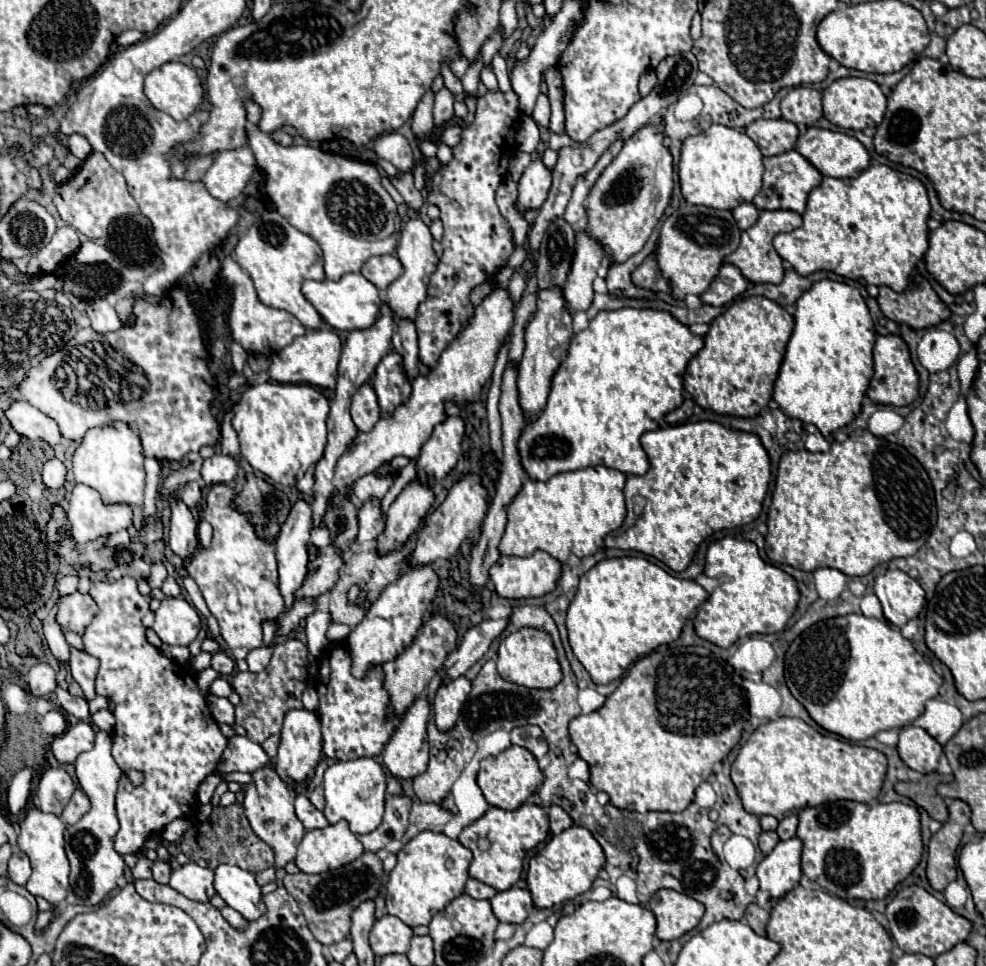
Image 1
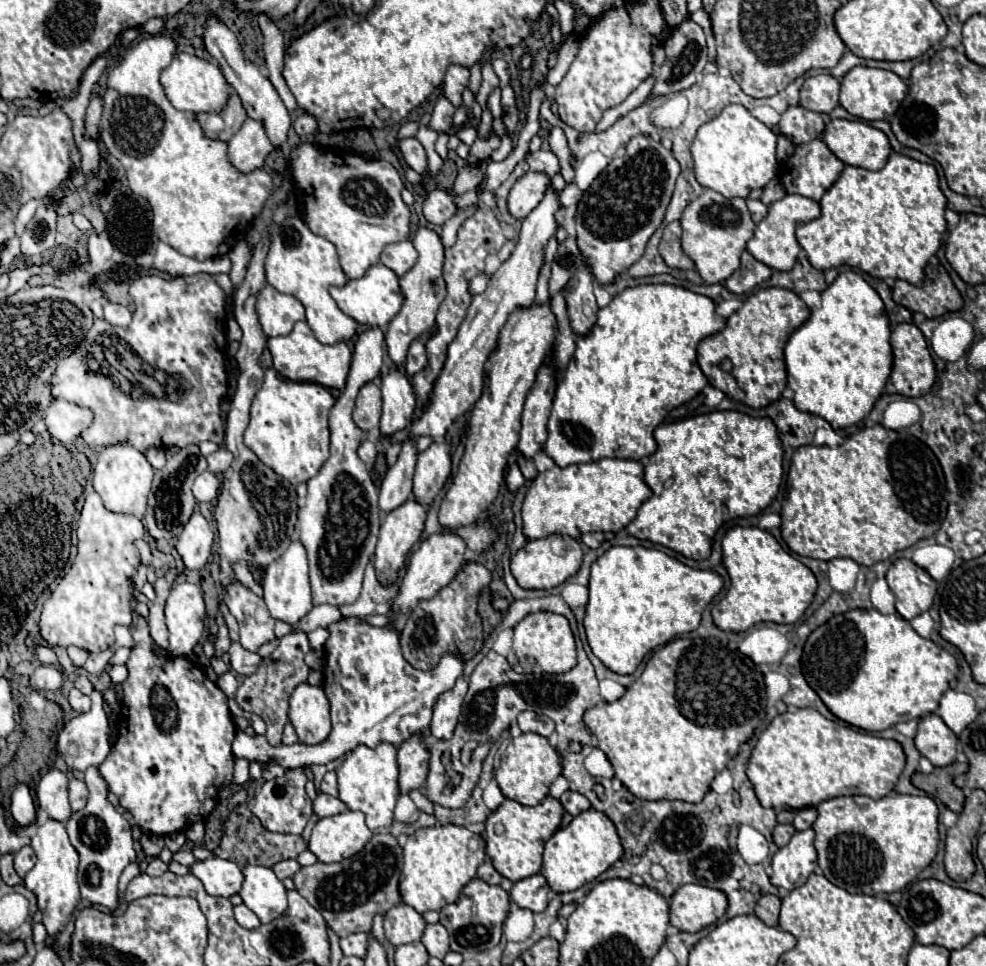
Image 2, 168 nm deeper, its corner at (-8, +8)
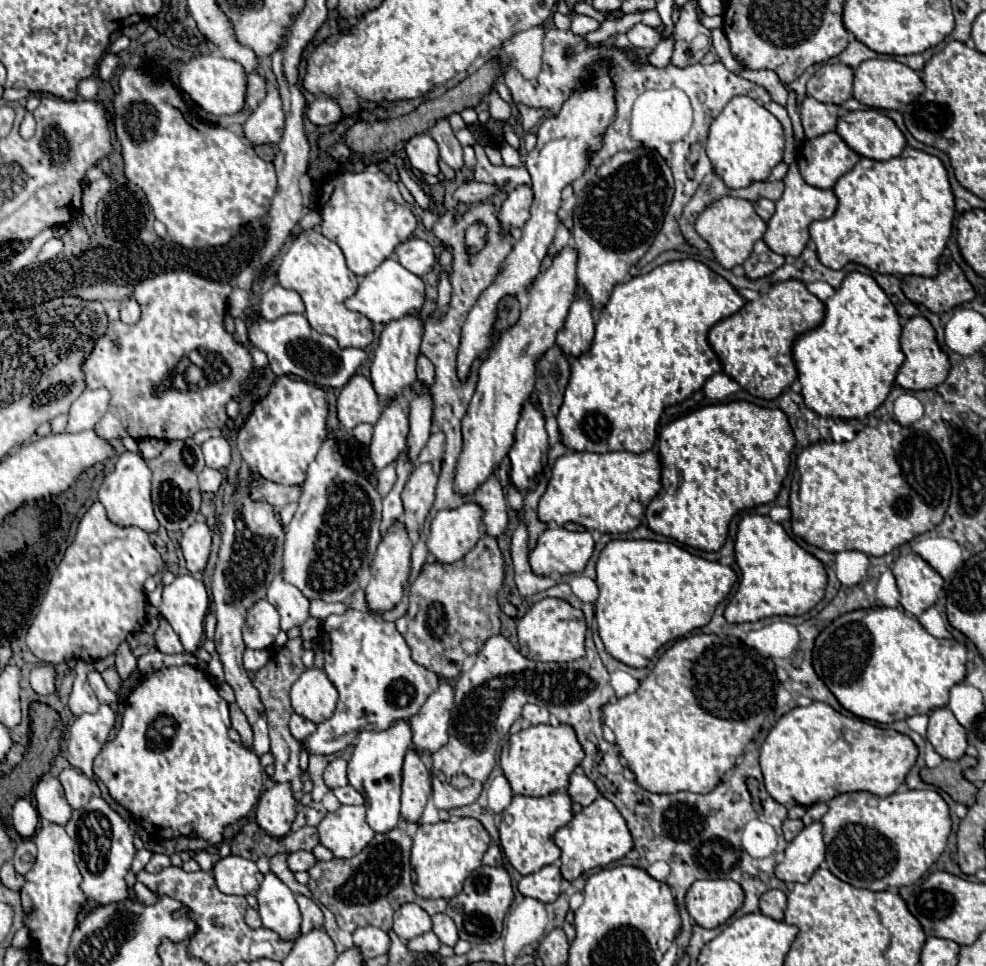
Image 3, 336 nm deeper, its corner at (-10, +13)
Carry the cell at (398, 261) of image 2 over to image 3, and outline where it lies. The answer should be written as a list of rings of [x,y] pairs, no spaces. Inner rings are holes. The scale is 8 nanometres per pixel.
[[[408,239],[404,241],[402,245],[398,245],[396,249],[396,255],[398,255],[398,261],[408,269],[412,271],[414,275],[418,277],[424,277],[428,271],[434,269],[436,265],[436,255],[434,255],[434,249],[428,241],[424,239]]]

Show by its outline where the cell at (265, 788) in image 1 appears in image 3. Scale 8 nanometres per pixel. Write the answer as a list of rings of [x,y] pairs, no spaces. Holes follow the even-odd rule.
[[[274,783],[260,797],[256,805],[256,823],[272,837],[282,837],[290,831],[296,819],[296,801],[292,801],[292,789],[288,785]]]

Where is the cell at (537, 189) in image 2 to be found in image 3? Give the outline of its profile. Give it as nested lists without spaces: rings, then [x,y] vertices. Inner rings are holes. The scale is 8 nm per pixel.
[[[516,185],[508,197],[504,199],[500,213],[498,213],[498,221],[504,229],[504,233],[522,227],[528,217],[530,217],[530,205],[532,205],[532,189],[526,185]]]

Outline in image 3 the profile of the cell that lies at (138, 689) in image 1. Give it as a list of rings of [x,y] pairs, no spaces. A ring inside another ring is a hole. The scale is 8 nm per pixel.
[[[190,665],[166,667],[146,675],[144,683],[130,693],[128,703],[120,731],[94,759],[94,773],[108,787],[110,797],[152,837],[180,839],[196,833],[208,845],[218,845],[224,827],[246,817],[262,789],[260,759],[252,749],[228,737],[228,703],[218,695],[204,671]]]

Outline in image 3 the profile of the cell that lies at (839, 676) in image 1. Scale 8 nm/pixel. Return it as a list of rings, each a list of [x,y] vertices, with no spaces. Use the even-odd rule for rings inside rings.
[[[858,609],[834,619],[818,635],[812,663],[818,677],[824,681],[824,685],[828,685],[828,689],[832,689],[844,709],[860,719],[888,725],[948,705],[950,689],[956,683],[962,683],[966,677],[966,645],[956,639],[938,639],[930,635],[914,615],[902,609]]]

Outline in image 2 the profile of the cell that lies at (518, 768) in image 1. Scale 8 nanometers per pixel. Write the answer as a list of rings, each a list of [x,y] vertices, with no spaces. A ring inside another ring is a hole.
[[[528,732],[528,734],[520,734],[508,744],[508,750],[500,758],[500,766],[494,778],[506,798],[526,806],[536,806],[542,798],[548,796],[548,786],[560,776],[560,772],[562,766],[560,766],[558,752],[548,744],[544,736]]]

